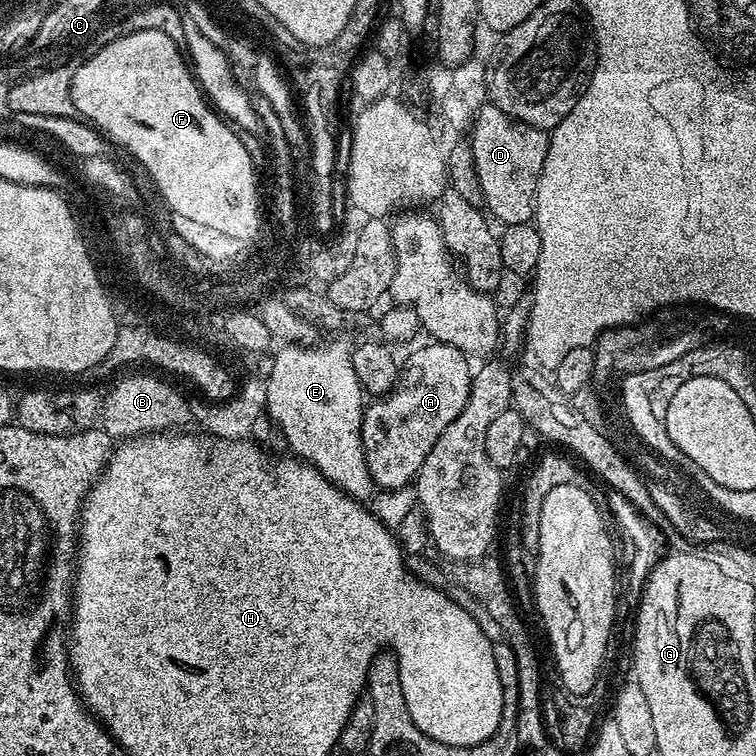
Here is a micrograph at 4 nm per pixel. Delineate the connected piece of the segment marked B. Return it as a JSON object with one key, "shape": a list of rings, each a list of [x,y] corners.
{"shape":[[[124,376],[109,390],[108,397],[103,397],[98,424],[113,438],[131,438],[180,430],[191,420],[188,400],[174,385],[156,376]]]}

